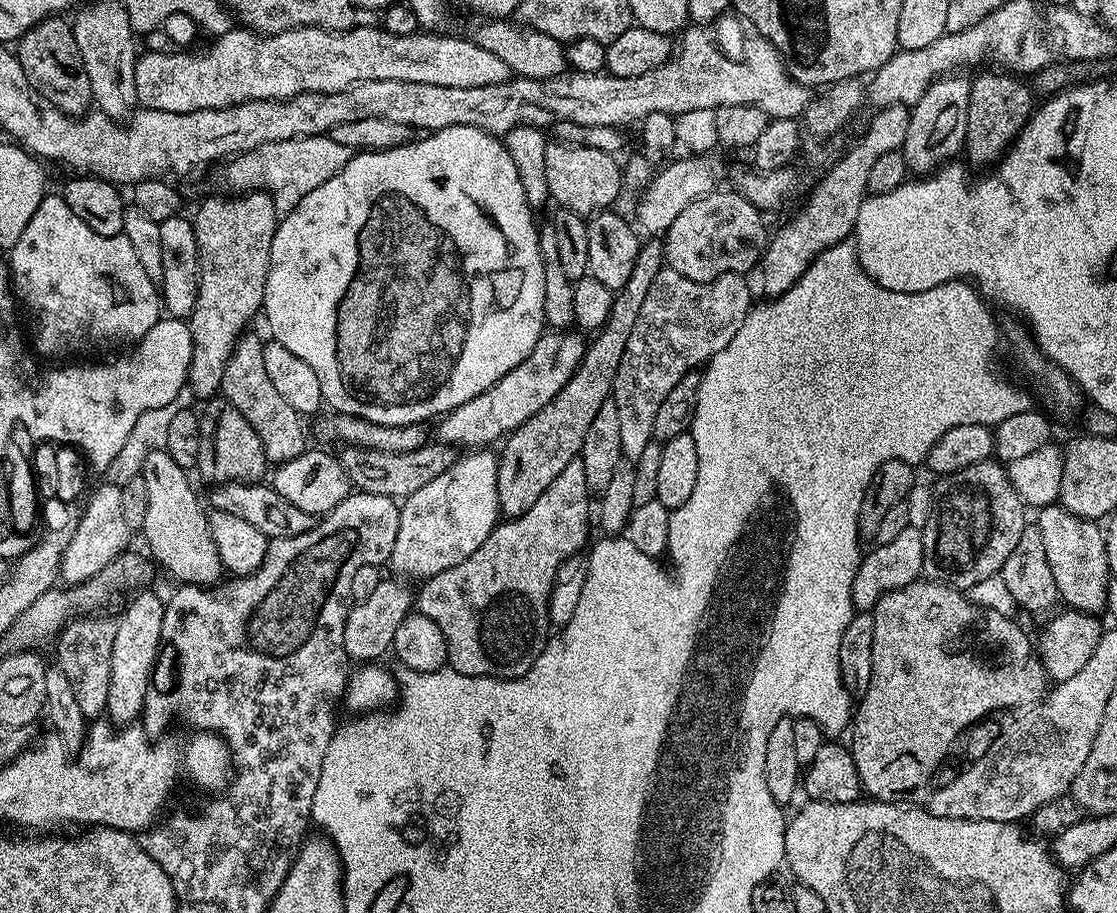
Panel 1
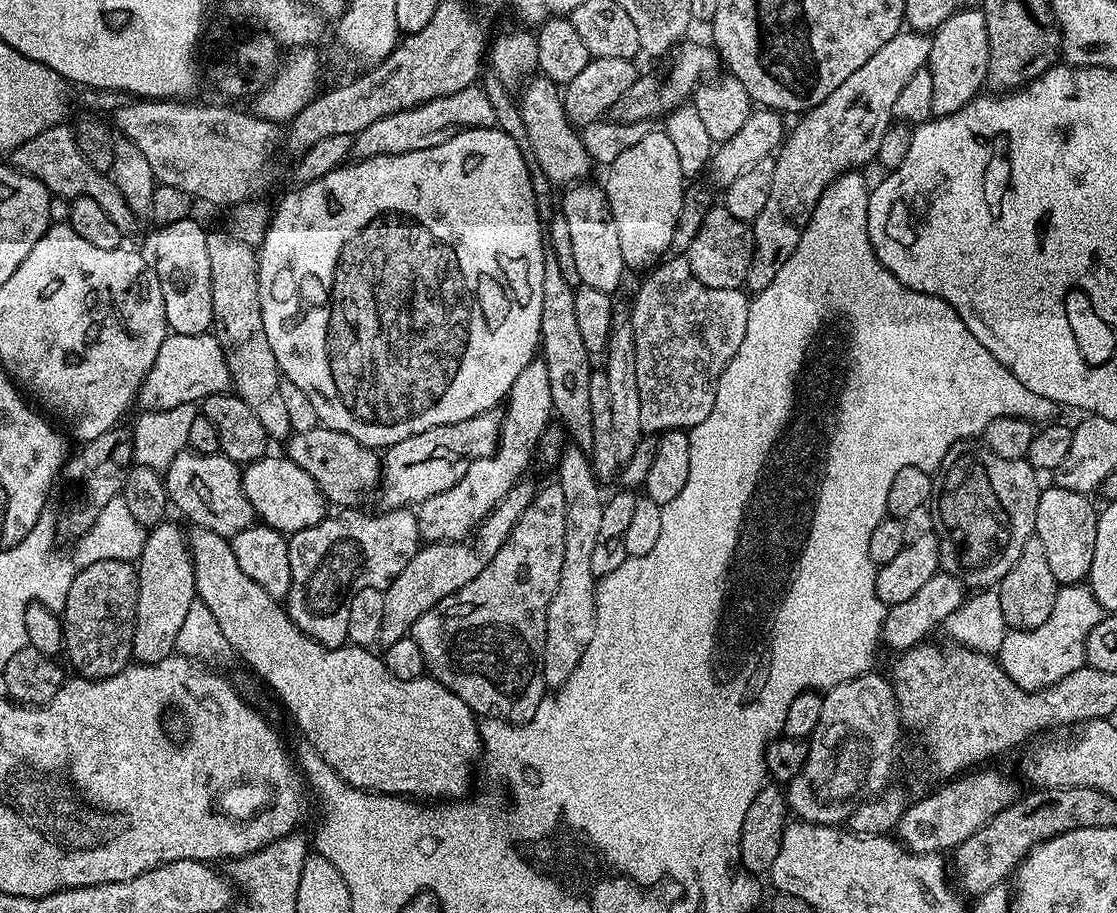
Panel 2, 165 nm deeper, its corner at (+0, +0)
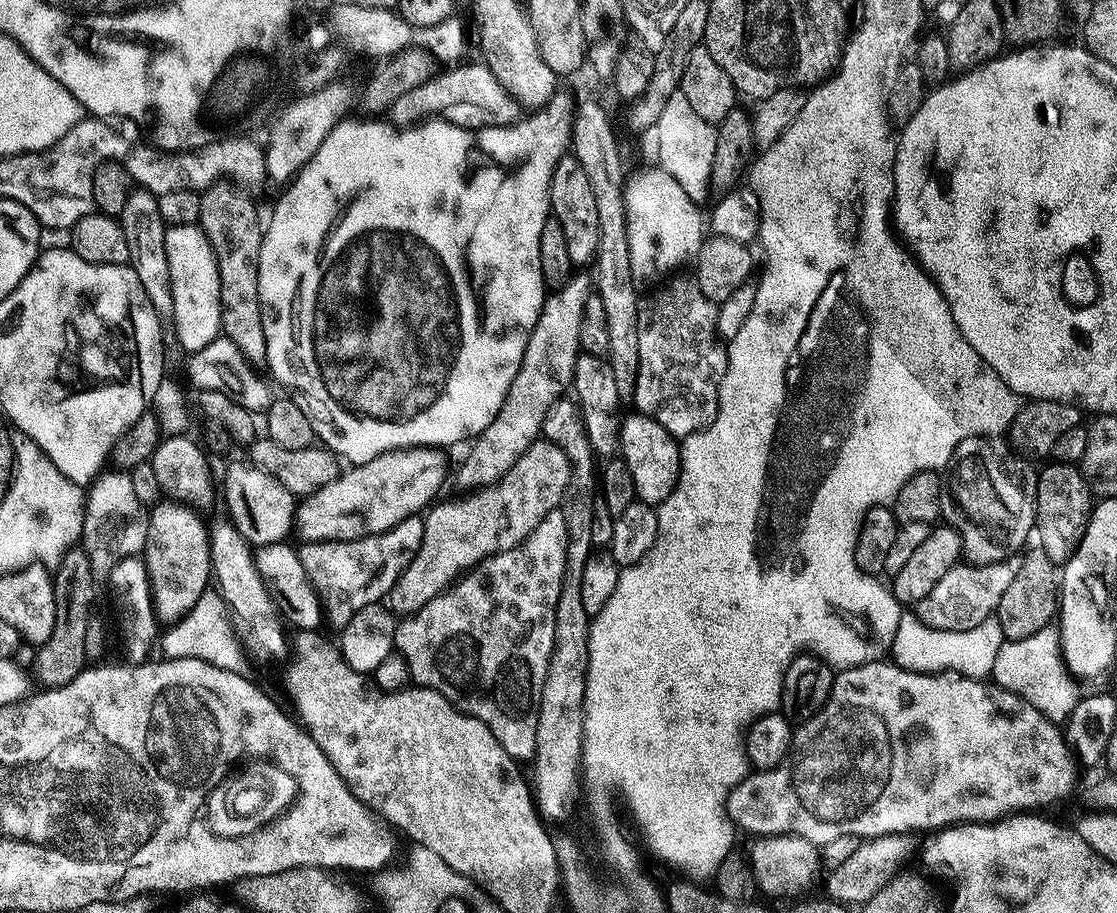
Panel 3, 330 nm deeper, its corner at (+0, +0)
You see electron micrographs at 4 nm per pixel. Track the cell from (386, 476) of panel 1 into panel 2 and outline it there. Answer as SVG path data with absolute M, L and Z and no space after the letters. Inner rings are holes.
M318 426L314 430L292 432L286 441L287 459L292 460L306 474L314 478L314 482L322 490L324 499L329 505L356 506L368 491L375 489L380 482L382 456L377 449L368 448L362 442L350 438L350 434L342 434L333 428Z

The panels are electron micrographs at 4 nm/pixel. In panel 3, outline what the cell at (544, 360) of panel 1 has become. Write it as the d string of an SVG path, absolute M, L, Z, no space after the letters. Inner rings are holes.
M399 448L393 452L383 452L381 456L365 464L349 467L349 472L341 471L334 482L322 486L297 503L295 535L300 535L301 541L310 544L323 540L357 540L382 534L398 526L398 522L423 513L437 499L436 491L444 484L444 470L448 464L440 455L442 452L438 448Z

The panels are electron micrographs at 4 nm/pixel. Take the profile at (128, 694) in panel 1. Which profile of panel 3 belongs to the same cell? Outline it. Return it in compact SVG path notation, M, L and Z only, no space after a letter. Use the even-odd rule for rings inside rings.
M164 498L151 505L149 511L148 540L142 559L148 567L148 580L152 583L152 601L161 621L183 619L204 591L210 588L212 555L208 541L205 517L189 503Z

